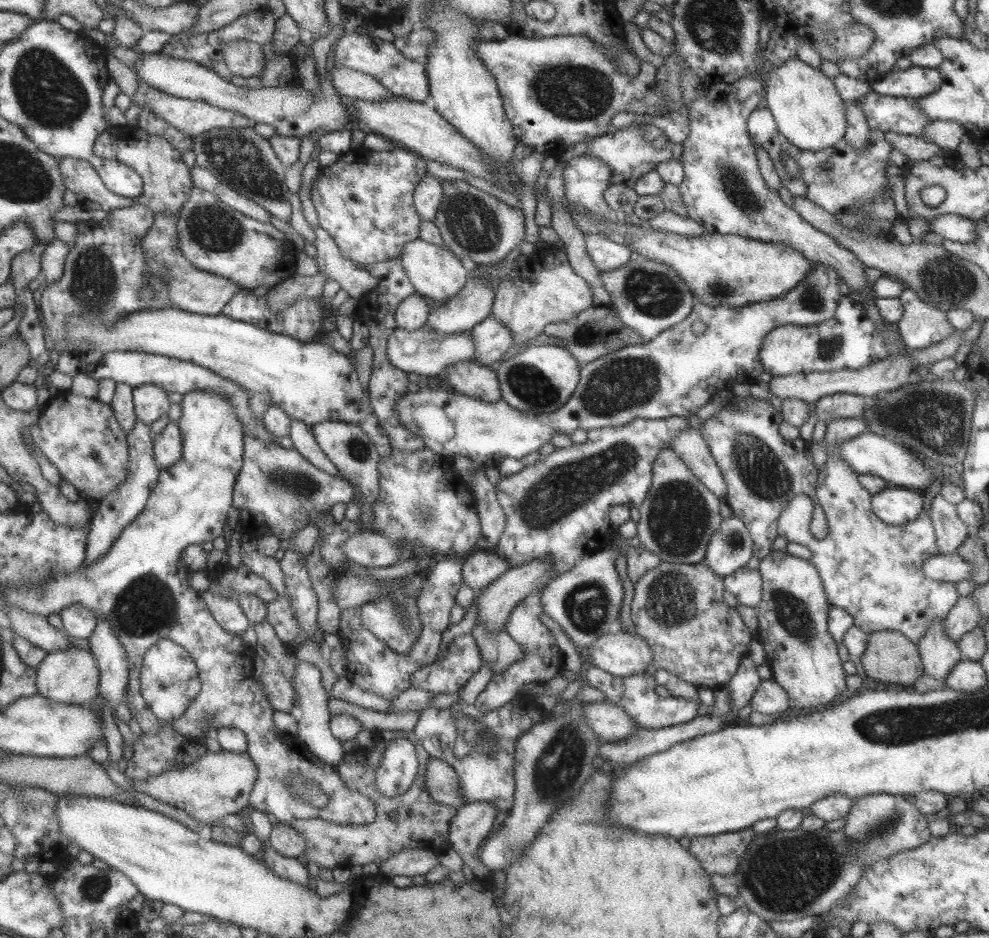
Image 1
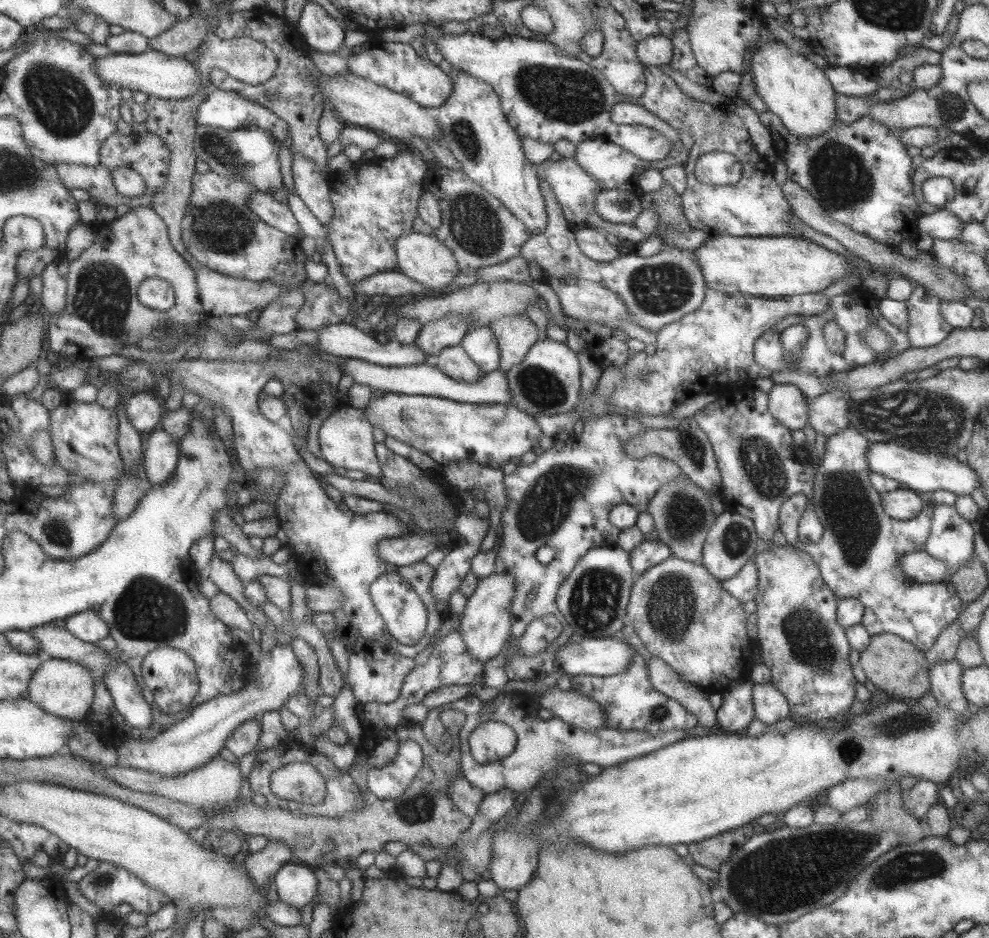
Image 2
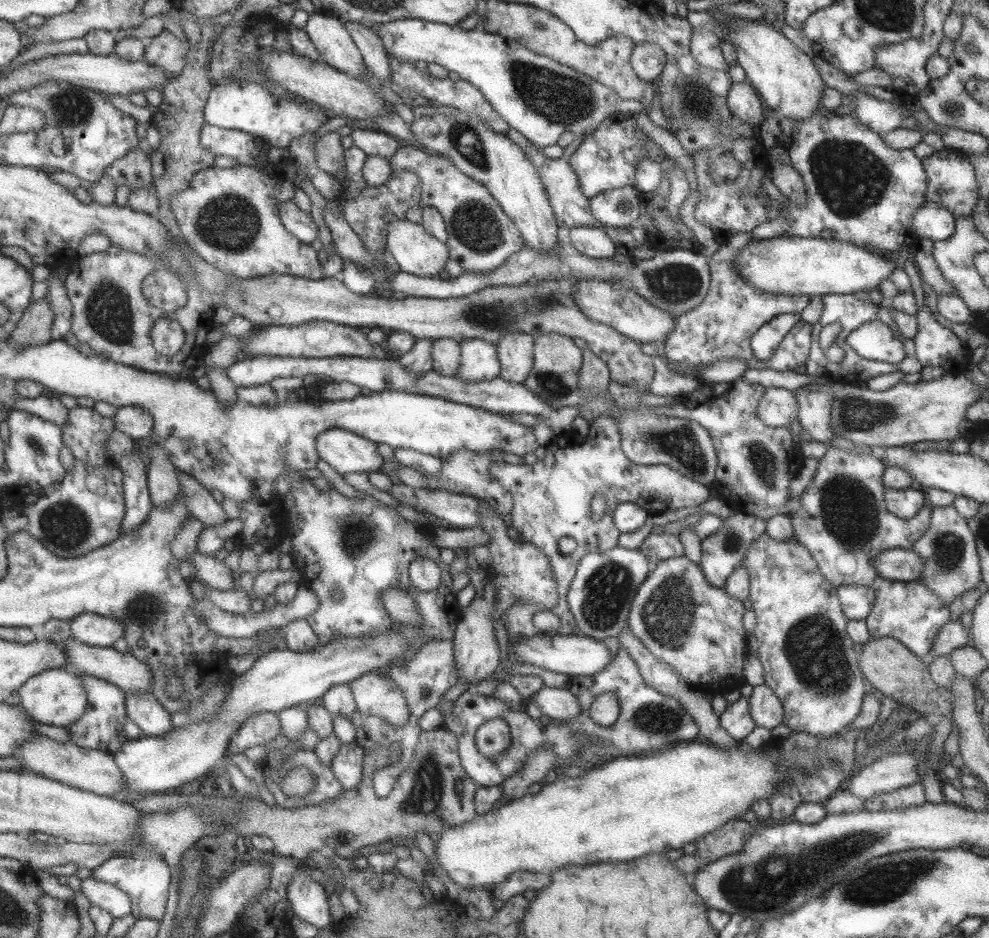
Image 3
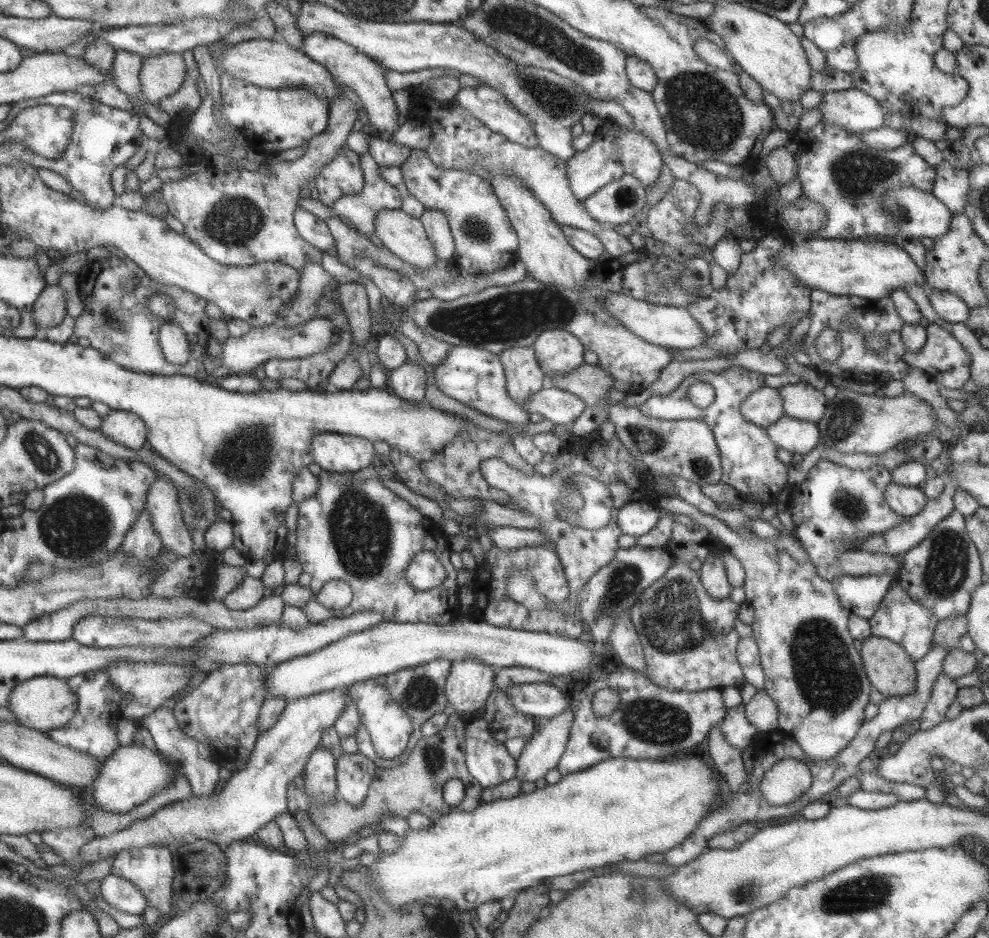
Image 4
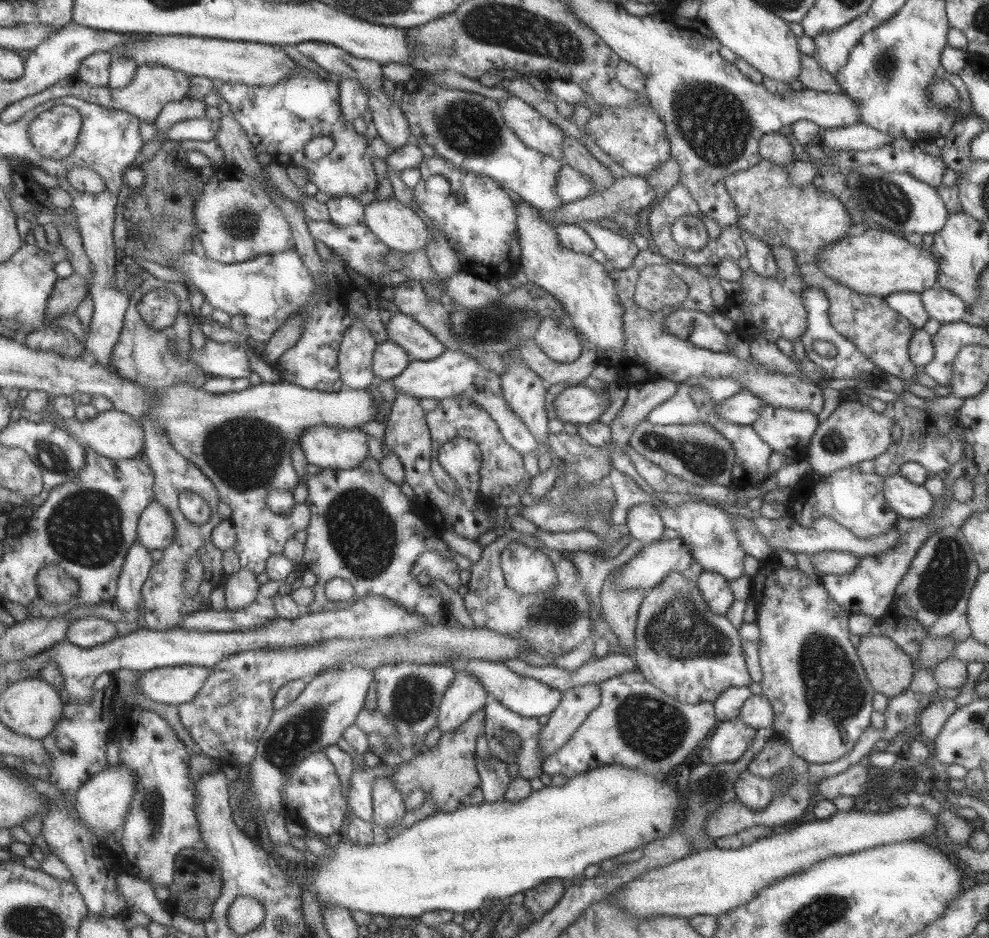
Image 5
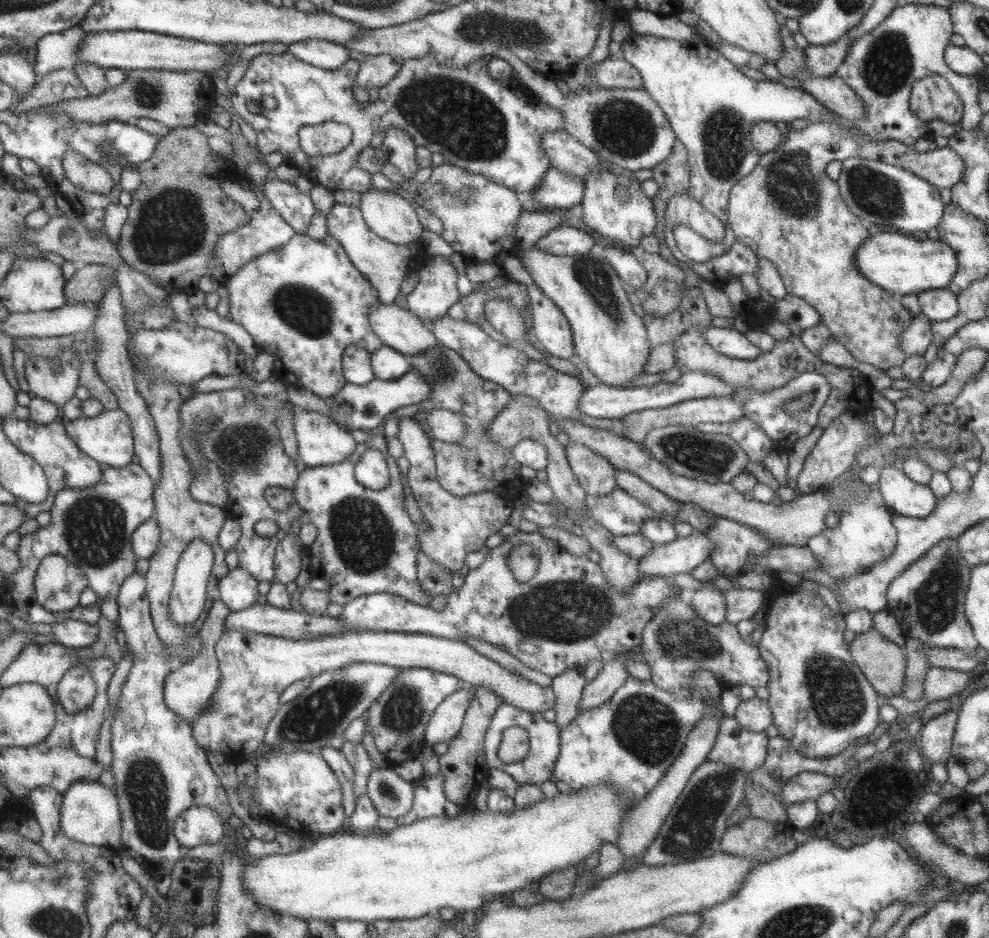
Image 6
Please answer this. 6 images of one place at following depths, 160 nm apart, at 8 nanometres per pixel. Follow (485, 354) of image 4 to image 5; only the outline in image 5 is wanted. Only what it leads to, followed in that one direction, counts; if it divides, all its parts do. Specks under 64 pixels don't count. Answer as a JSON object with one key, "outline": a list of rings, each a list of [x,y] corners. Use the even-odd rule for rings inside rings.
{"outline":[[[445,349],[433,360],[409,361],[407,366],[395,377],[388,380],[388,386],[394,394],[415,396],[421,399],[441,401],[445,398],[467,397],[475,402],[495,421],[501,436],[509,446],[521,456],[539,449],[538,442],[520,418],[505,404],[502,396],[500,378],[479,364],[477,359],[466,355],[463,351]]]}

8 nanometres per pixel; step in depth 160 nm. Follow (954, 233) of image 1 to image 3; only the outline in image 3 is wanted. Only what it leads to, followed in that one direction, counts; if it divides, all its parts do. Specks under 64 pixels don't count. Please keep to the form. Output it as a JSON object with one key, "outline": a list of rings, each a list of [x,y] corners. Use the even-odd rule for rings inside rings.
{"outline":[[[924,202],[921,208],[912,214],[912,240],[947,240],[953,234],[955,219],[956,217],[940,204]]]}

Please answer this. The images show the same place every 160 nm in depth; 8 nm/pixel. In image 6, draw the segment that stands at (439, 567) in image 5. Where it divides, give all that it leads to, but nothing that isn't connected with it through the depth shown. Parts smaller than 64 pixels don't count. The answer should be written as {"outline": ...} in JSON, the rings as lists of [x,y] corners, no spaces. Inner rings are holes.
{"outline":[[[413,416],[401,417],[398,420],[396,437],[402,444],[404,457],[410,464],[406,477],[408,480],[407,484],[409,485],[410,491],[414,496],[415,502],[417,502],[417,506],[424,520],[427,520],[427,524],[429,525],[425,532],[417,528],[417,541],[420,544],[420,550],[427,558],[430,558],[436,566],[446,568],[450,570],[451,573],[458,572],[461,566],[463,566],[463,561],[465,560],[465,554],[467,554],[467,552],[477,551],[478,549],[484,551],[483,546],[487,538],[499,532],[501,526],[507,524],[507,518],[514,506],[514,502],[504,500],[499,497],[497,493],[491,491],[478,492],[462,497],[453,496],[445,492],[436,480],[436,466],[434,463],[434,452],[430,445],[430,438]]]}

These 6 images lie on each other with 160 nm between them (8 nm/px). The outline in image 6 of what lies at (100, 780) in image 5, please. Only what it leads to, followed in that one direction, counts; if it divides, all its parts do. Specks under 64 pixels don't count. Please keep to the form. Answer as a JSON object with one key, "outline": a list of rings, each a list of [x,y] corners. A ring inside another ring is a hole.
{"outline":[[[79,782],[65,792],[61,810],[62,831],[75,840],[93,846],[114,846],[121,843],[122,821],[115,789],[99,782]]]}

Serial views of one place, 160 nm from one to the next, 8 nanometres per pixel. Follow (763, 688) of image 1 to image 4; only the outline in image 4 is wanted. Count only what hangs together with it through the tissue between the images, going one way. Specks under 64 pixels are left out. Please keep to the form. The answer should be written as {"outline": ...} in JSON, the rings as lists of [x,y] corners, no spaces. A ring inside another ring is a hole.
{"outline":[[[763,690],[757,692],[744,704],[747,720],[759,733],[778,729],[778,710],[775,702]]]}

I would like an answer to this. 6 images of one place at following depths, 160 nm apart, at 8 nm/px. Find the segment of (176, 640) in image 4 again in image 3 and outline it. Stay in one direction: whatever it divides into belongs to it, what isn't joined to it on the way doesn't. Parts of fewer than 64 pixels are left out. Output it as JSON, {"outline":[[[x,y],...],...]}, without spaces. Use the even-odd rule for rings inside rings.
{"outline":[[[83,613],[71,621],[72,636],[91,646],[111,647],[122,638],[122,626],[112,618],[95,613]]]}

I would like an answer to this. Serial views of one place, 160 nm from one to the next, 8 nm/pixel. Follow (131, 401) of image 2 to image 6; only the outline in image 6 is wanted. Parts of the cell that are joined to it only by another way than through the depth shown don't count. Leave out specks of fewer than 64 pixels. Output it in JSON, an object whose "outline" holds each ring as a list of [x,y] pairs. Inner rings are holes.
{"outline":[[[122,409],[103,410],[93,418],[81,417],[77,420],[64,420],[66,429],[77,441],[79,448],[83,449],[93,460],[103,468],[126,467],[134,461],[134,435],[130,419]]]}

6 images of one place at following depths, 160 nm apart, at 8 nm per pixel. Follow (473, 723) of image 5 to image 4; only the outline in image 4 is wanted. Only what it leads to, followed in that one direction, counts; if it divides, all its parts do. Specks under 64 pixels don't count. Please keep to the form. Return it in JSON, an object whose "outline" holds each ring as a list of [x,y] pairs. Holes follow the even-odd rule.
{"outline":[[[447,712],[445,728],[435,735],[422,737],[403,764],[389,770],[375,768],[375,776],[368,785],[367,796],[357,808],[345,804],[338,798],[335,802],[321,806],[317,810],[308,810],[311,824],[325,836],[328,842],[343,845],[354,839],[358,830],[365,826],[377,826],[381,817],[387,815],[407,819],[411,813],[417,812],[430,821],[435,821],[452,811],[471,813],[481,804],[479,796],[481,796],[482,786],[469,775],[465,765],[465,727],[458,714]],[[451,778],[461,780],[465,786],[465,797],[457,808],[449,808],[441,798],[443,785]]]}

